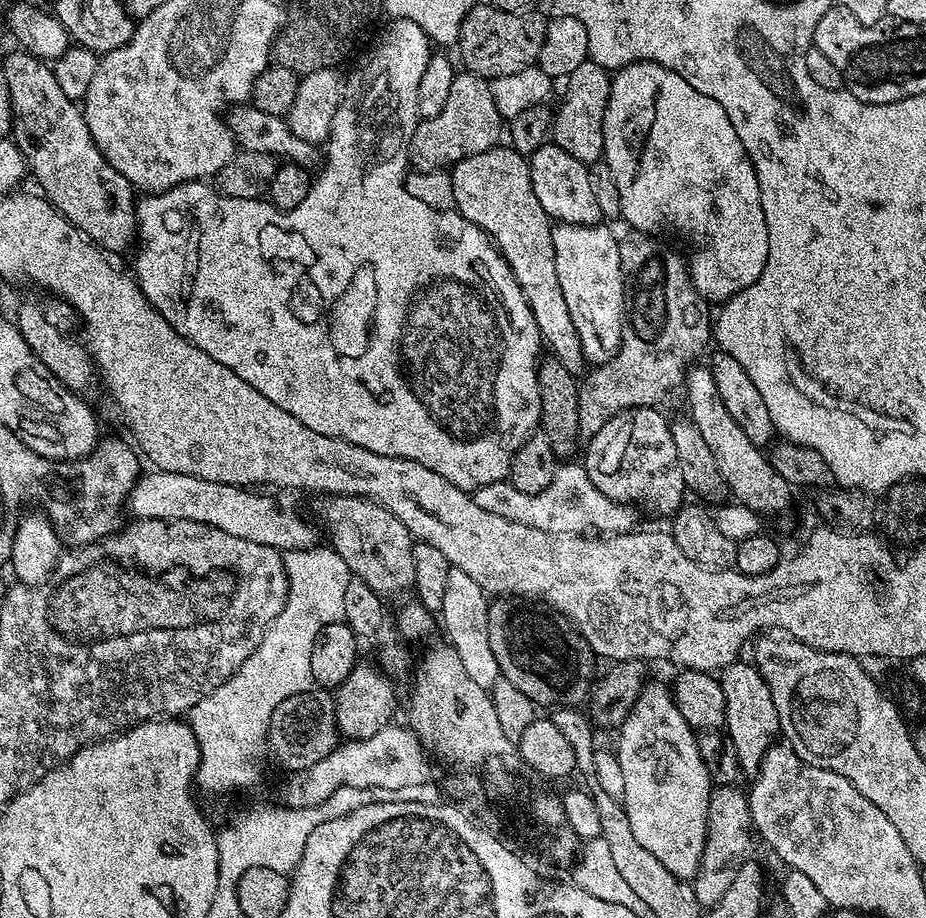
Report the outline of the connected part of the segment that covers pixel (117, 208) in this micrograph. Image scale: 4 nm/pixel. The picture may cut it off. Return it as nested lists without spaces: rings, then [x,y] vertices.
[[[15,51],[2,60],[2,67],[6,70],[6,86],[10,90],[12,107],[10,136],[17,150],[24,155],[27,171],[40,183],[39,191],[55,206],[56,210],[63,214],[78,231],[84,233],[93,244],[108,254],[120,252],[123,248],[131,249],[138,236],[132,183],[122,178],[122,174],[118,174],[118,170],[114,170],[110,162],[106,162],[106,158],[100,153],[90,134],[90,126],[86,126],[81,105],[75,100],[66,98],[66,94],[62,94],[62,89],[58,86],[58,78],[54,78],[51,67],[29,52]]]

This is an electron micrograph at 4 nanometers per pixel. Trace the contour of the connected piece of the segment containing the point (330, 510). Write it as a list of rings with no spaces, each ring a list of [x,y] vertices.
[[[324,494],[324,495],[321,495],[319,499],[317,500],[320,500],[320,501],[318,501],[316,504],[316,512],[318,515],[321,516],[322,519],[325,520],[326,523],[328,523],[328,532],[330,535],[332,535],[332,540],[330,540],[330,546],[342,558],[342,562],[346,562],[348,571],[349,573],[351,573],[352,576],[357,576],[358,578],[362,578],[362,582],[366,582],[370,586],[370,590],[374,590],[374,594],[378,594],[380,596],[380,599],[385,602],[391,602],[391,600],[396,600],[396,599],[397,599],[396,601],[399,601],[401,598],[404,598],[404,597],[399,598],[399,596],[404,596],[407,594],[407,592],[409,595],[409,593],[413,591],[414,589],[414,537],[412,537],[412,535],[410,534],[410,530],[406,530],[406,526],[402,526],[402,522],[398,522],[398,518],[394,518],[394,514],[390,514],[390,510],[386,510],[378,502],[374,502],[373,500],[367,500],[365,496],[330,496],[330,495]]]

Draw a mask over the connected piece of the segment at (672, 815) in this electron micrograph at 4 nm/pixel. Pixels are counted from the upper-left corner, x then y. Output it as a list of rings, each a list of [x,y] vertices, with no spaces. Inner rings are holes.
[[[648,682],[641,690],[638,700],[634,702],[630,714],[620,725],[618,735],[618,755],[625,781],[622,785],[622,803],[635,841],[644,849],[650,850],[650,854],[654,854],[654,858],[658,858],[658,862],[662,862],[662,866],[670,870],[670,874],[674,874],[679,880],[691,881],[704,853],[708,807],[714,787],[713,778],[706,770],[702,754],[699,753],[697,733],[688,725],[686,718],[682,718],[682,710],[678,710],[671,687],[667,683],[664,685]]]

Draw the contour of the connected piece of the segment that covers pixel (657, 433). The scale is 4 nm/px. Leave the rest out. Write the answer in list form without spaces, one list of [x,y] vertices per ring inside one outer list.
[[[656,406],[631,408],[610,418],[587,441],[588,453],[582,457],[582,463],[590,482],[606,498],[668,518],[685,503],[686,489],[678,466],[678,450],[674,450],[674,438],[670,434],[670,420],[660,410]]]

